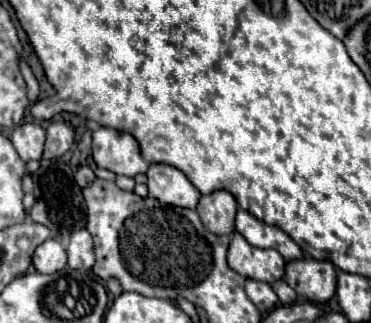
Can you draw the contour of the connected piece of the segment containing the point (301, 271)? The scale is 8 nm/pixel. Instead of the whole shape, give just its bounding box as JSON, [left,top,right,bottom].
[285,258,337,304]

